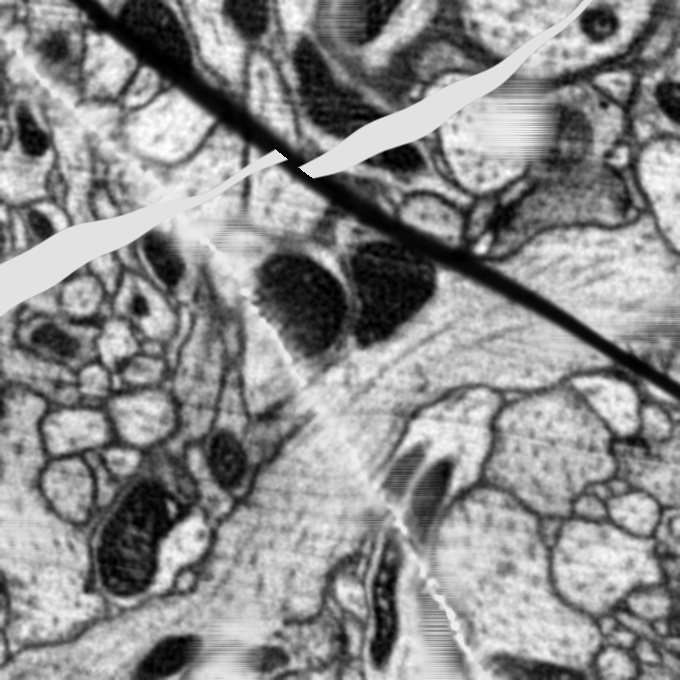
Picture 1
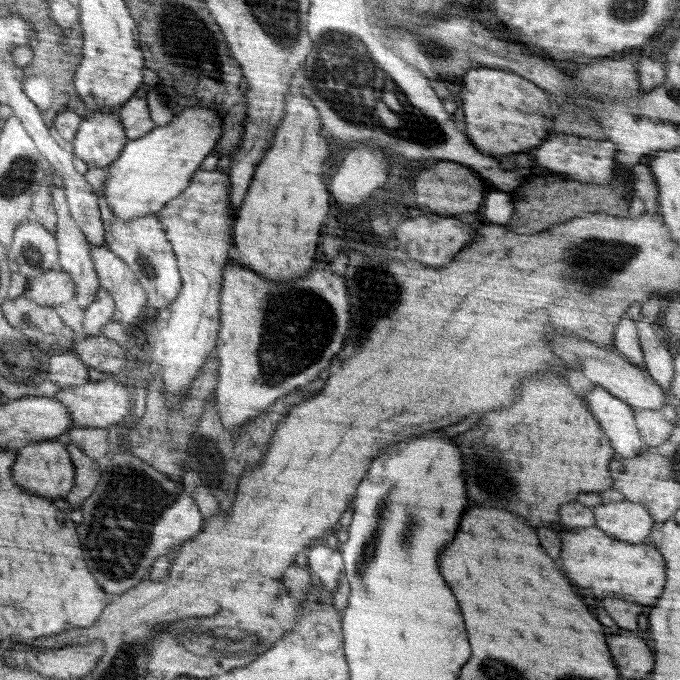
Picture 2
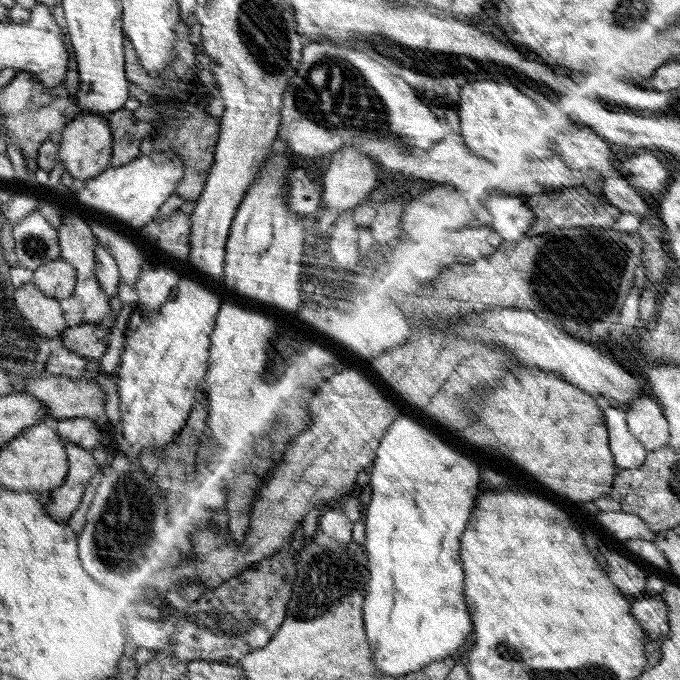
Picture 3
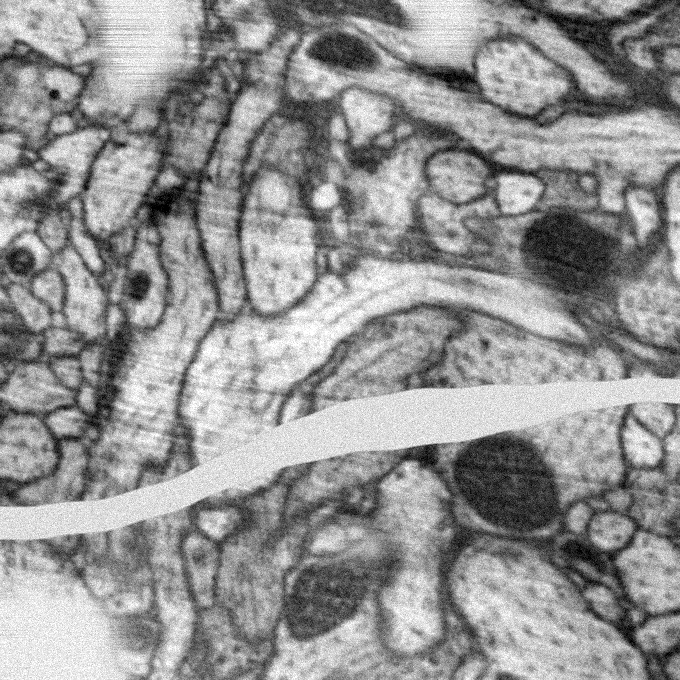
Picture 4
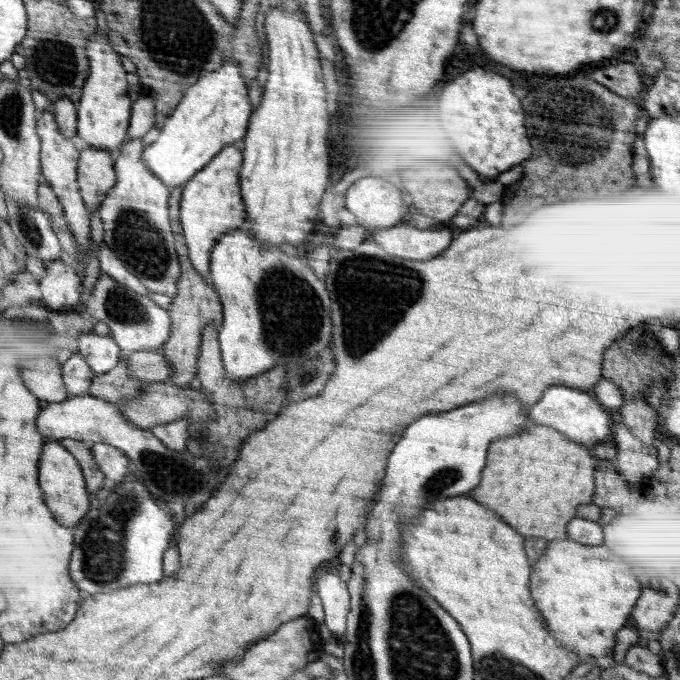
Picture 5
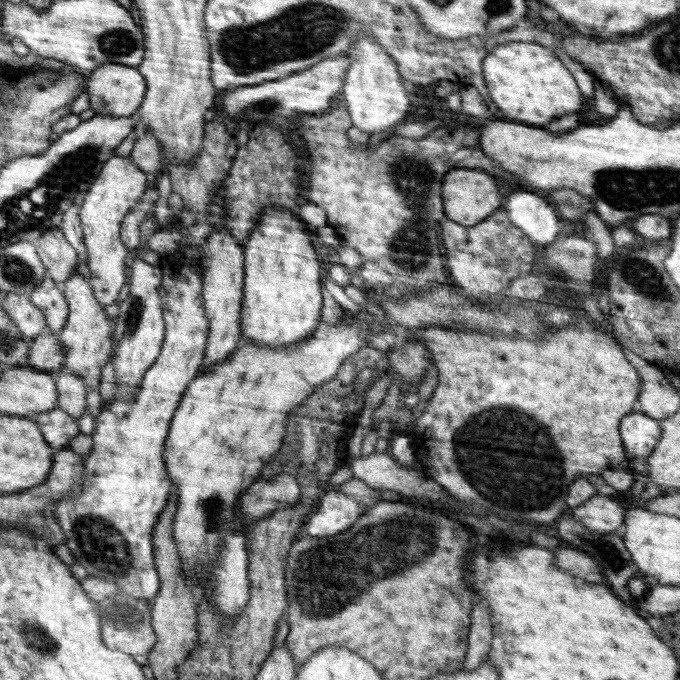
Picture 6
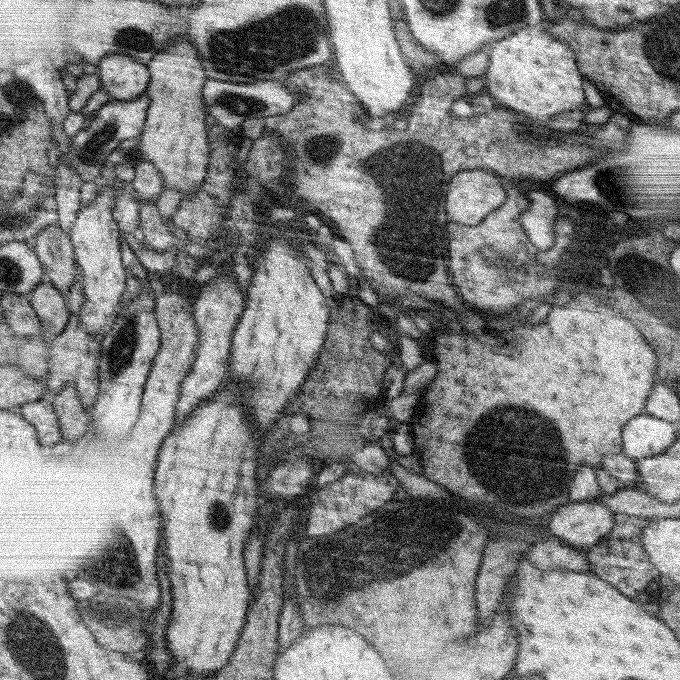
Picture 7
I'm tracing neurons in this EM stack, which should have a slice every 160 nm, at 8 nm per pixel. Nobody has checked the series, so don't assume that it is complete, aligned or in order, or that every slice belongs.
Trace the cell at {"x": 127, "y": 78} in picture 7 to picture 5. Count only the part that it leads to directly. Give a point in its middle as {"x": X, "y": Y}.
{"x": 96, "y": 172}

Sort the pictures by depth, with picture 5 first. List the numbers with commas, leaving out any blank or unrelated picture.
5, 1, 2, 3, 4, 6, 7

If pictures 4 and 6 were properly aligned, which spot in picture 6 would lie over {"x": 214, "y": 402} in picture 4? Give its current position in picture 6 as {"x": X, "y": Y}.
{"x": 217, "y": 417}

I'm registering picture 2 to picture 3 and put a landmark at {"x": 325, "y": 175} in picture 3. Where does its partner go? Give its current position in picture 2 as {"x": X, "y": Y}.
{"x": 341, "y": 150}

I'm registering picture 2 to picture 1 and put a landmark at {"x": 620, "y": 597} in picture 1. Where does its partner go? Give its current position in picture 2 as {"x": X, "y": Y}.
{"x": 612, "y": 608}

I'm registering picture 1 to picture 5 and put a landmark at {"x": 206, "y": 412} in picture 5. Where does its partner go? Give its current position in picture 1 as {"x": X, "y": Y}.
{"x": 228, "y": 423}

